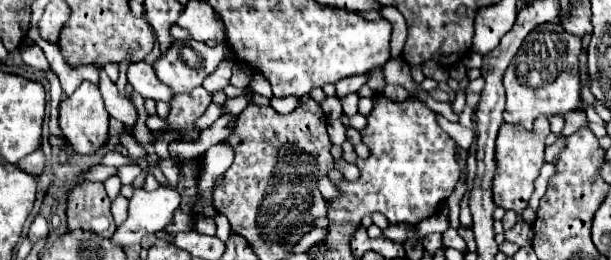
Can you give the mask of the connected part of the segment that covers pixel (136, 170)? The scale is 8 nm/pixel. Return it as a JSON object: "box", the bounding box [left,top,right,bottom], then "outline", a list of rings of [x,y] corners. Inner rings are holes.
{"box":[118,165,141,185],"outline":[[[124,165],[118,167],[118,176],[122,185],[131,185],[141,171],[141,168],[136,165]]]}

